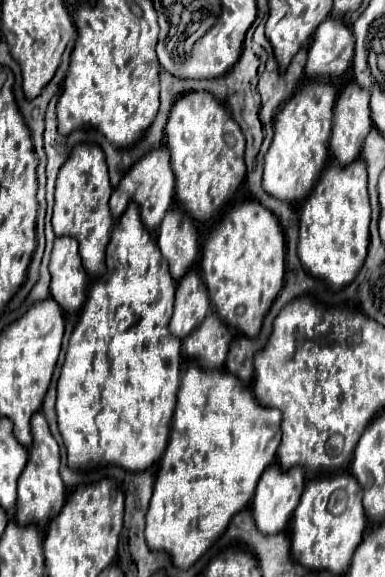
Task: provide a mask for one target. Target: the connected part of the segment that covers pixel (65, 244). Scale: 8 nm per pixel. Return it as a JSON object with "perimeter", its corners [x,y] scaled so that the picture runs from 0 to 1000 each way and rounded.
{"perimeter":[[[143,412],[132,451],[132,513],[169,541],[205,541],[226,513],[226,471],[205,454],[205,426],[190,412]]]}

